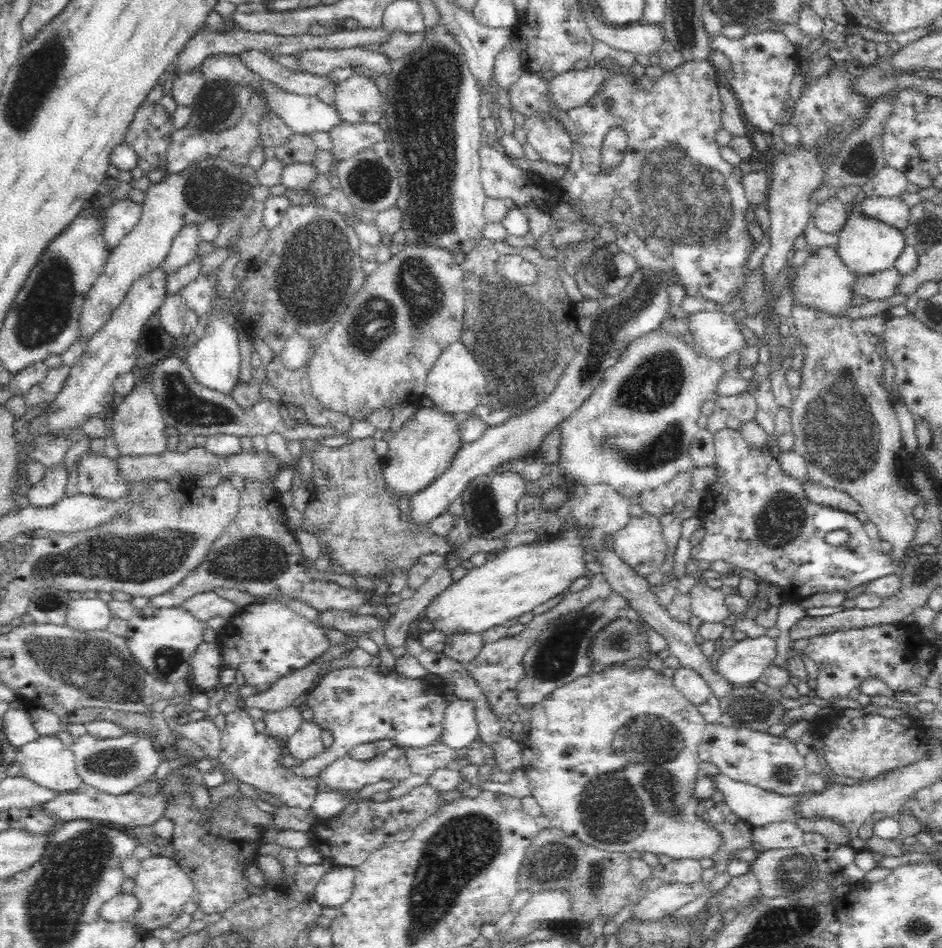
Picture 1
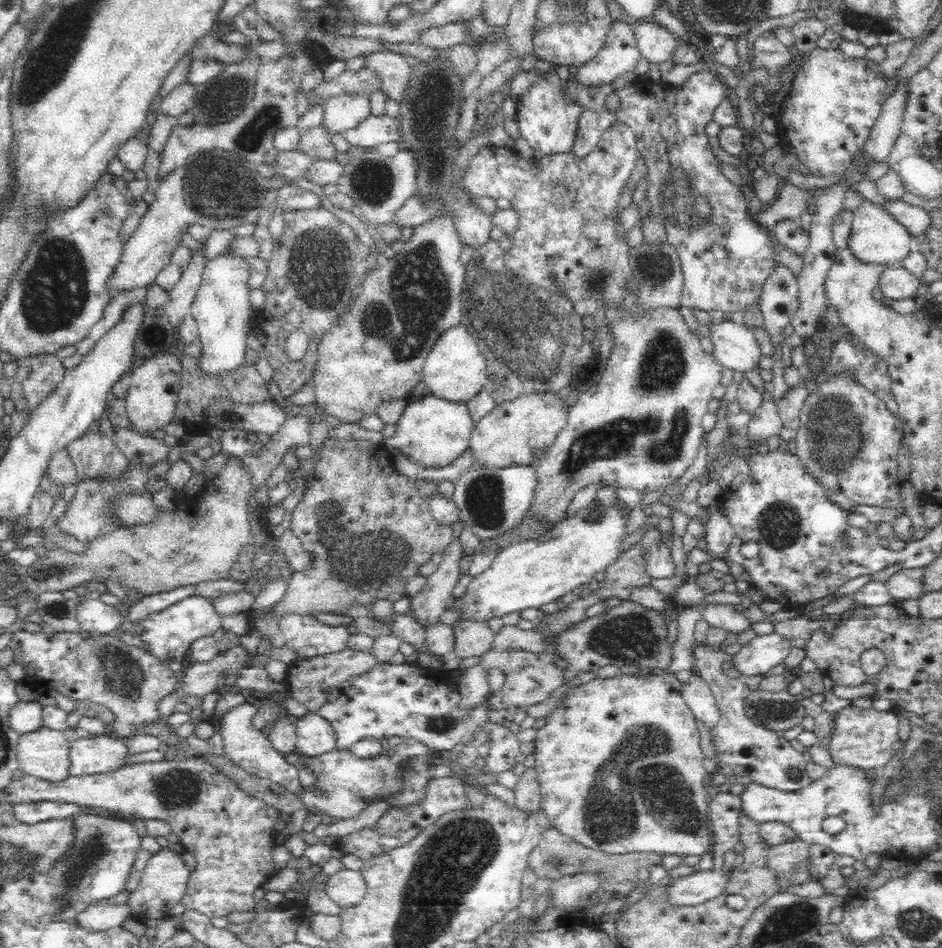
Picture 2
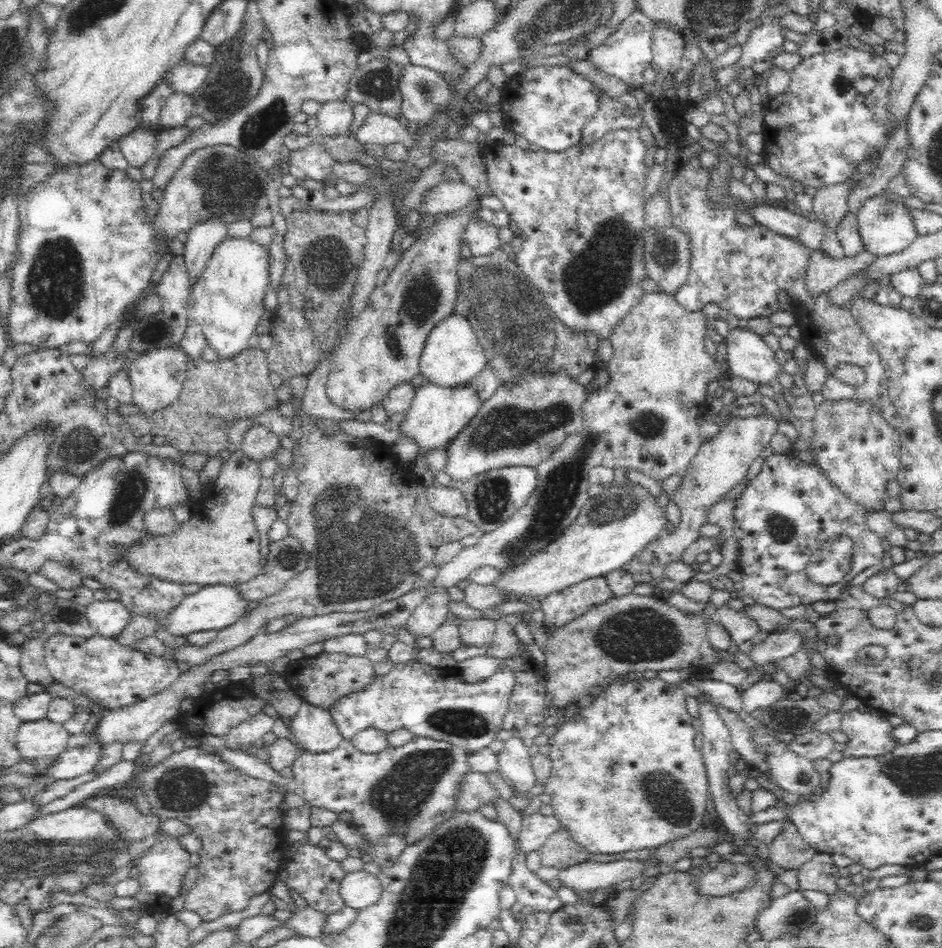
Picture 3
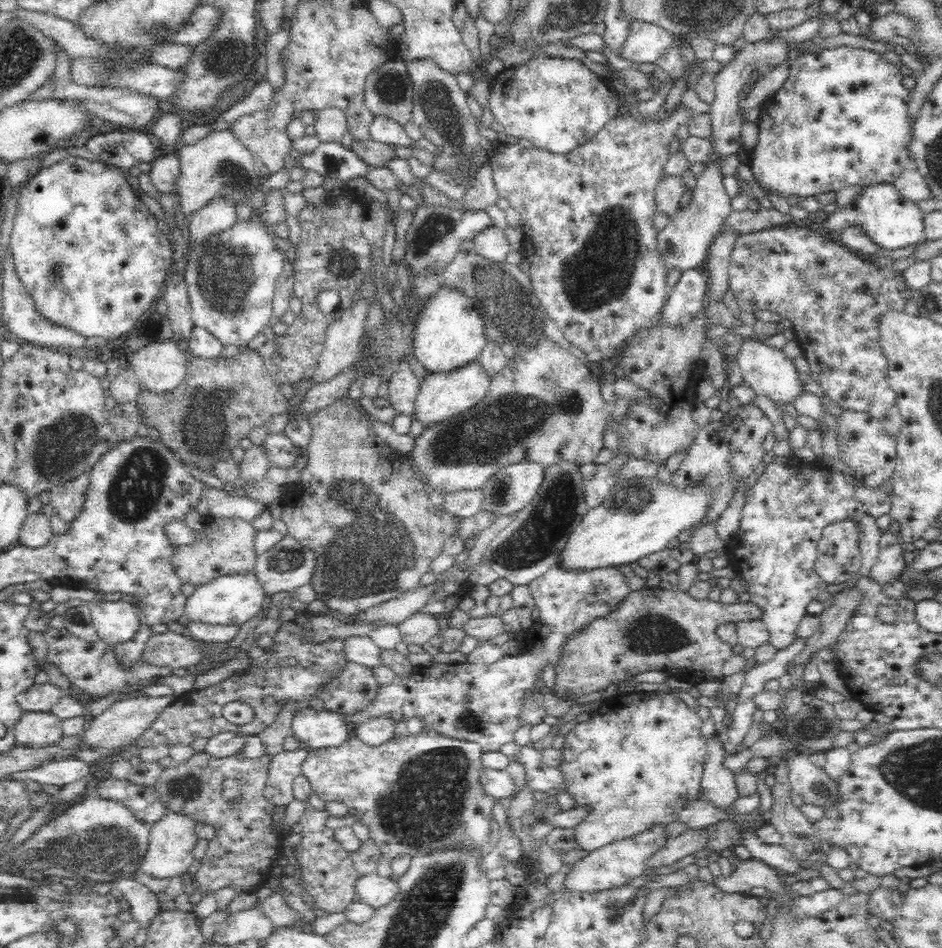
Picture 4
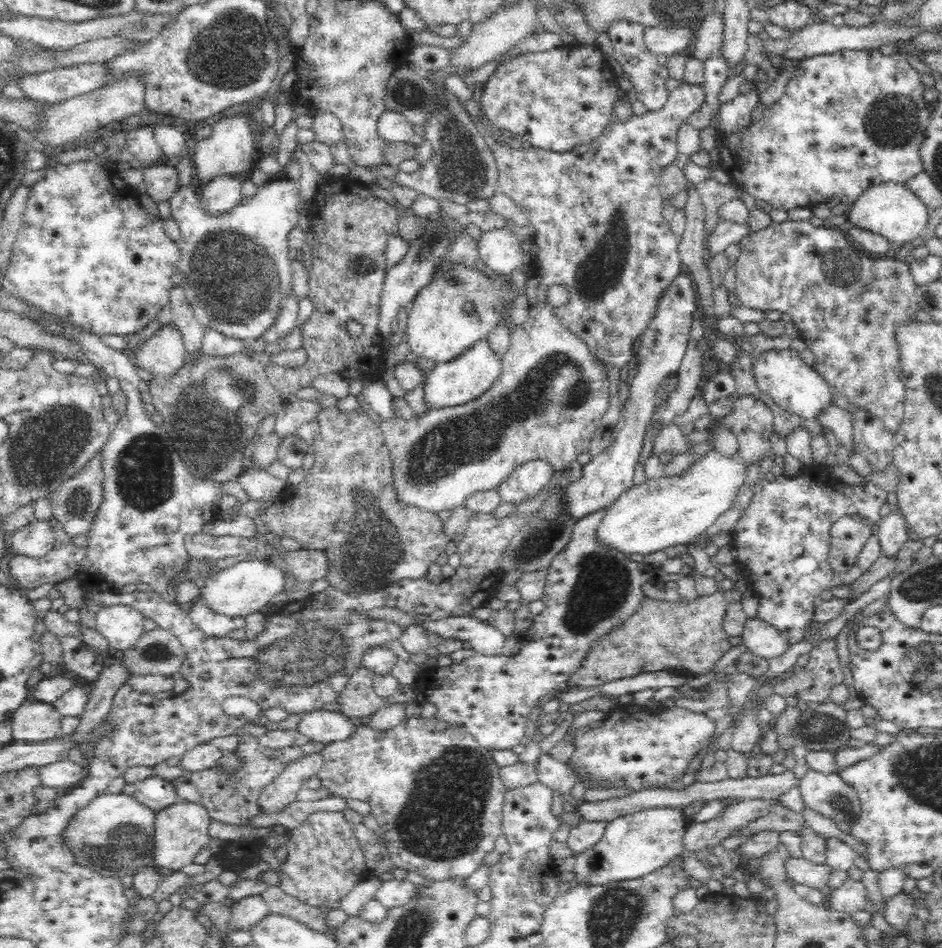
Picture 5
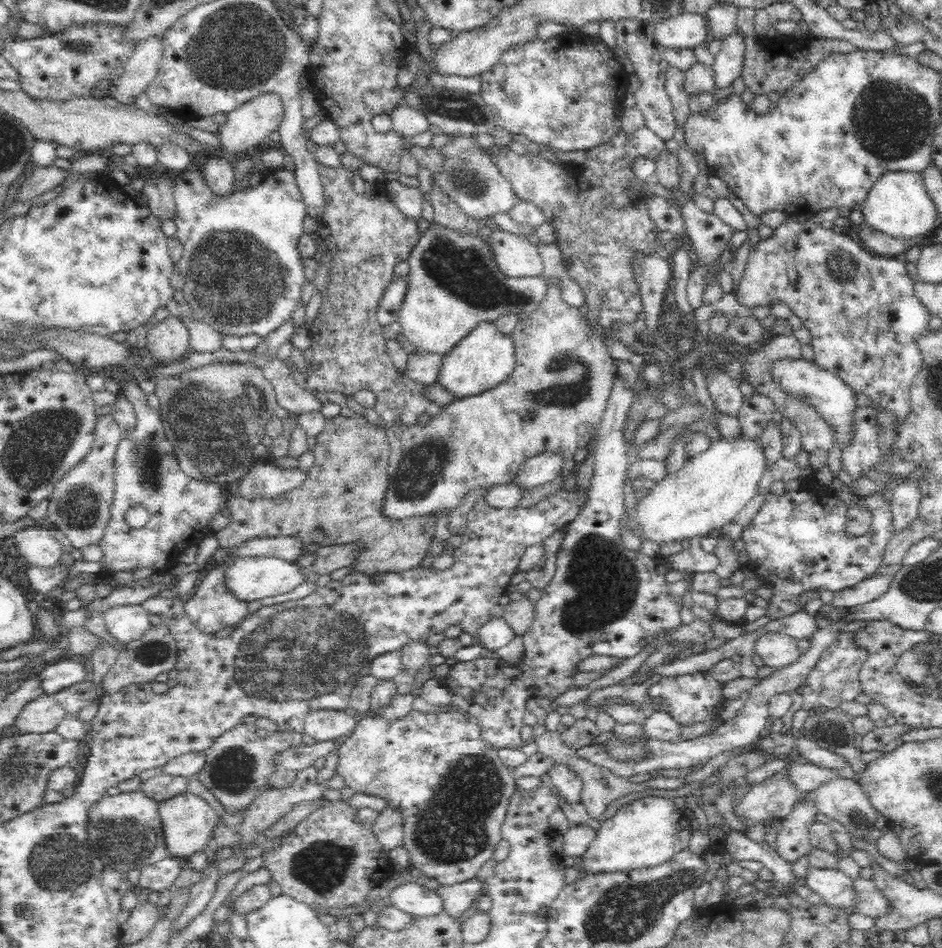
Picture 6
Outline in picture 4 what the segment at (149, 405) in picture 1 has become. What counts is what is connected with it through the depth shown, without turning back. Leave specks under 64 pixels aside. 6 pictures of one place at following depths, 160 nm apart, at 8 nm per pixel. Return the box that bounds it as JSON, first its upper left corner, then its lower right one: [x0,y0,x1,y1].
[125,340,189,395]

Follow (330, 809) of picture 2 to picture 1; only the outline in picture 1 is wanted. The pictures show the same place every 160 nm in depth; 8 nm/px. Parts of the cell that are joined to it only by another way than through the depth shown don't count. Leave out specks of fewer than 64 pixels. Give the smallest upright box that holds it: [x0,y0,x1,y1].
[318,746,410,790]

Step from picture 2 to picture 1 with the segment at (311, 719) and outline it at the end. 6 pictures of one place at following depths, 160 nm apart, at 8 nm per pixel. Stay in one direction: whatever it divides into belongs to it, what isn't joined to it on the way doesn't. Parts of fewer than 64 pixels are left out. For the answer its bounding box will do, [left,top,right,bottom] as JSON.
[283,721,325,760]

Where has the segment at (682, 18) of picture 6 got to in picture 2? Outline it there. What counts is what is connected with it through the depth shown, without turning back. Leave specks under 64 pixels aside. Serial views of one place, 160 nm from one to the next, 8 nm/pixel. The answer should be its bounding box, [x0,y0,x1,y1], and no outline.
[574,22,640,88]

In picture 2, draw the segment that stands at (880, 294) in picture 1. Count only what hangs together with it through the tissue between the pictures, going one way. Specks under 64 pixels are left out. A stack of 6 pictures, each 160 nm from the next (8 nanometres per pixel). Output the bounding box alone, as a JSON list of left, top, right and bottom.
[877,266,920,300]

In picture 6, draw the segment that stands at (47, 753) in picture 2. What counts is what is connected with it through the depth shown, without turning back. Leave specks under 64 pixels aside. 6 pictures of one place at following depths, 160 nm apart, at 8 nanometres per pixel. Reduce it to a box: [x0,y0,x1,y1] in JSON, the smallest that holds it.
[14,696,66,734]

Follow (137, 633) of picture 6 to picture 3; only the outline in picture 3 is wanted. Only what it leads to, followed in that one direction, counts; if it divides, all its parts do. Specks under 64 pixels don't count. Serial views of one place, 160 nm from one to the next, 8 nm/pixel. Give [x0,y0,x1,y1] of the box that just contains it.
[86,600,130,637]

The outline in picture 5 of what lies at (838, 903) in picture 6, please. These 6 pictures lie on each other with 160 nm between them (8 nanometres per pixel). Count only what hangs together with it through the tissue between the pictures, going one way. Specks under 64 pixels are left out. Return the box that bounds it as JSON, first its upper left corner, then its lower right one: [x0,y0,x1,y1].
[784,858,833,889]

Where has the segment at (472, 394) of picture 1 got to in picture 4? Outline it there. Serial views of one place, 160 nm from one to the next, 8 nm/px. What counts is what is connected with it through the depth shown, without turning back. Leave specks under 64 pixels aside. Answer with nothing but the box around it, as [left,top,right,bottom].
[413,286,486,375]

